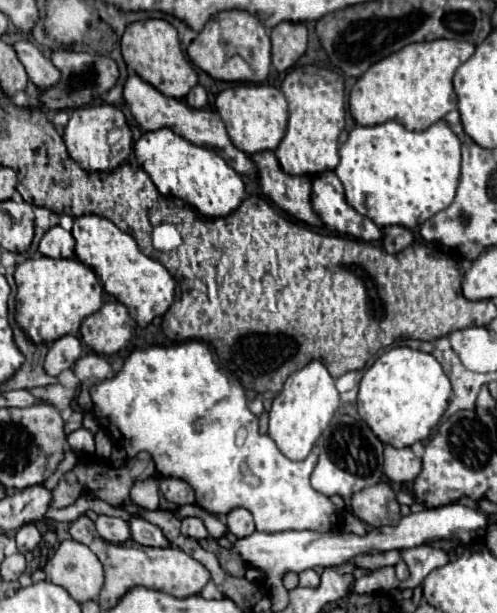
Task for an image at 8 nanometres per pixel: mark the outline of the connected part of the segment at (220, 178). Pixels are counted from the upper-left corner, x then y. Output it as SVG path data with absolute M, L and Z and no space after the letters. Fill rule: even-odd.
M167 127L145 133L135 143L135 157L161 195L179 197L205 217L225 217L235 211L243 199L245 185L233 167L229 167L215 151L193 145Z

